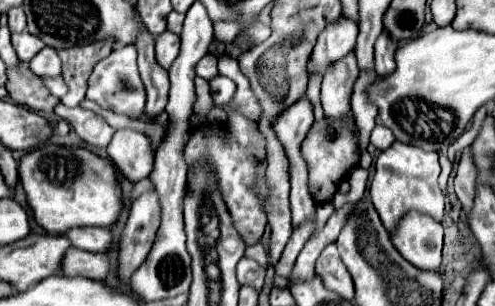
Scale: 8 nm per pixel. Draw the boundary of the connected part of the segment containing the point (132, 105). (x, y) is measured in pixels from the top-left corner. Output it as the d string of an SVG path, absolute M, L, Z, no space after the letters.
M115 45L113 51L101 59L91 77L89 77L89 87L87 87L87 99L97 101L101 107L111 109L115 113L123 113L131 119L139 117L145 107L145 87L137 71L137 49L135 45Z

